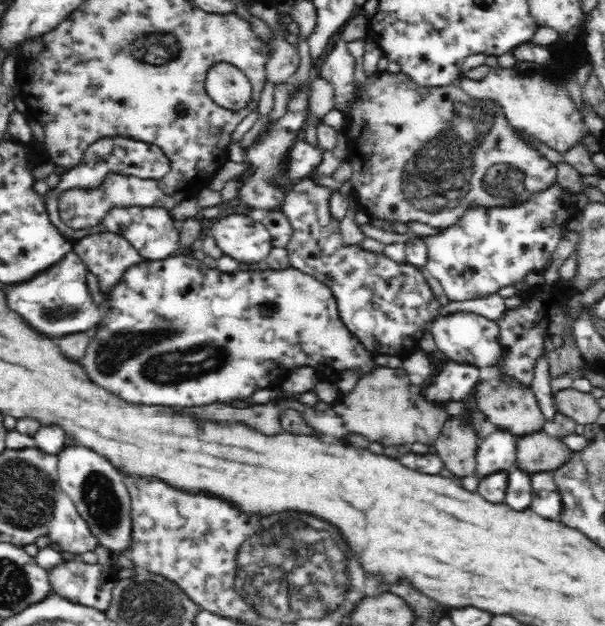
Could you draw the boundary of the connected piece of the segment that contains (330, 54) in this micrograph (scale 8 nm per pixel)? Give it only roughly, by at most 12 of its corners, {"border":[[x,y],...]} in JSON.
{"border":[[341,38],[316,73],[334,89],[334,108],[354,98],[355,59]]}

